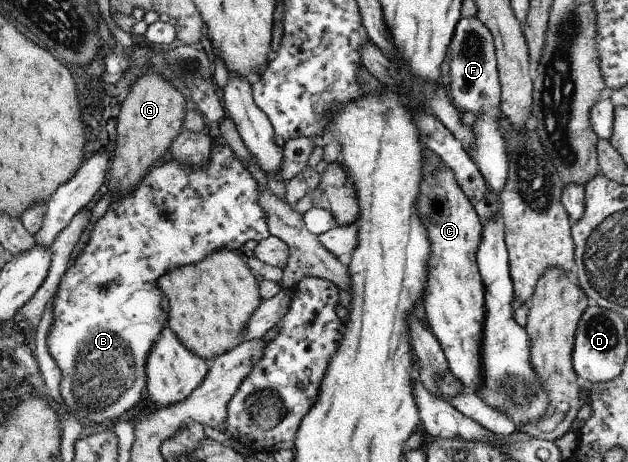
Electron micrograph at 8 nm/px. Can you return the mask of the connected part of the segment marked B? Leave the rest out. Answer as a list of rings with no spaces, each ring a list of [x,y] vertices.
[[[215,136],[212,143],[211,153],[207,163],[199,169],[193,169],[188,165],[183,165],[180,161],[172,159],[169,162],[153,166],[149,173],[138,183],[125,197],[112,201],[104,214],[96,220],[90,231],[88,241],[80,253],[73,258],[72,264],[67,264],[64,274],[59,280],[56,294],[53,296],[52,304],[52,322],[48,329],[46,344],[48,352],[54,359],[56,366],[62,374],[59,384],[60,396],[67,410],[72,412],[78,418],[85,418],[92,422],[116,422],[127,419],[128,410],[132,410],[134,406],[143,400],[147,388],[147,374],[145,371],[146,361],[149,357],[152,347],[159,341],[159,336],[167,324],[167,314],[169,313],[169,301],[158,286],[158,279],[176,270],[184,265],[199,263],[210,253],[220,249],[228,249],[229,251],[239,252],[238,248],[242,248],[248,240],[260,242],[262,239],[268,238],[271,234],[267,227],[267,220],[264,209],[258,202],[259,190],[257,181],[246,166],[238,158],[230,146]]]

